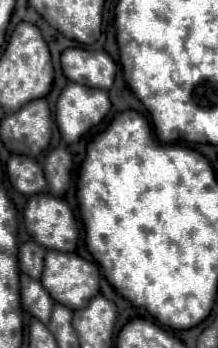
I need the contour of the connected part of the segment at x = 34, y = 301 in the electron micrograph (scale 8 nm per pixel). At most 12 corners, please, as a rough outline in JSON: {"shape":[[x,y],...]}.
{"shape":[[20,275],[24,307],[48,325],[54,301],[42,283]]}

